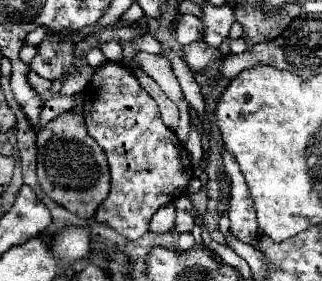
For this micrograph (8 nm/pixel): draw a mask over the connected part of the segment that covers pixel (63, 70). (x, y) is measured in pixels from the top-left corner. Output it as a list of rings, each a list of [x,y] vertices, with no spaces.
[[[48,38],[48,40],[50,42],[42,42],[38,46],[38,56],[30,62],[30,68],[46,80],[58,80],[72,72],[74,44],[62,42],[58,38]]]

